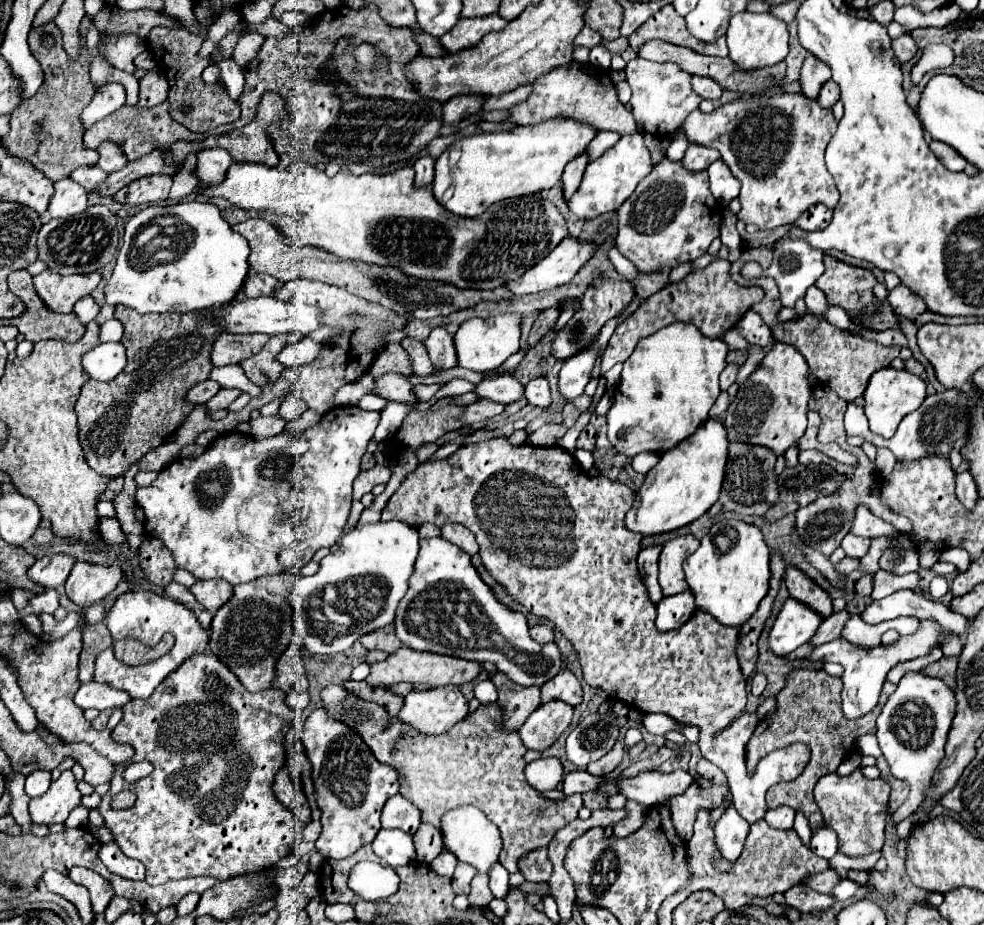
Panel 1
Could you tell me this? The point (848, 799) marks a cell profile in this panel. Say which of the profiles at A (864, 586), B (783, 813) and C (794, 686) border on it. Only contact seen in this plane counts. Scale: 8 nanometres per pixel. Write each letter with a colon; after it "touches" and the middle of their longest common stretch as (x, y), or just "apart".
A: apart
B: apart
C: touches (814, 797)

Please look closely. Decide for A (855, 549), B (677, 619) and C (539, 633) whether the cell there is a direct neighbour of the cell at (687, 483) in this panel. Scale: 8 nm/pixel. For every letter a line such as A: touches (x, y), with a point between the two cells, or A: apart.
A: apart
B: apart
C: apart

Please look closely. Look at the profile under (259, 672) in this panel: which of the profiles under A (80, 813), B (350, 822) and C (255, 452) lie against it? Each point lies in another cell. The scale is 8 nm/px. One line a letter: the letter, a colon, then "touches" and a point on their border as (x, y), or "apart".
A: apart
B: apart
C: touches (261, 575)

